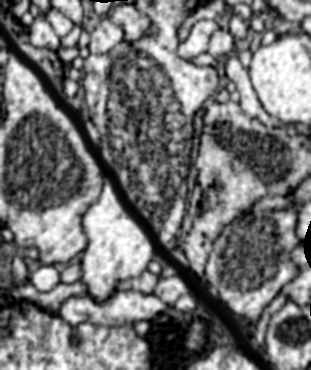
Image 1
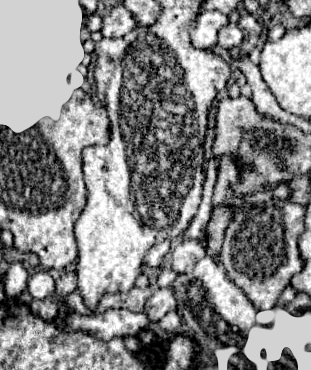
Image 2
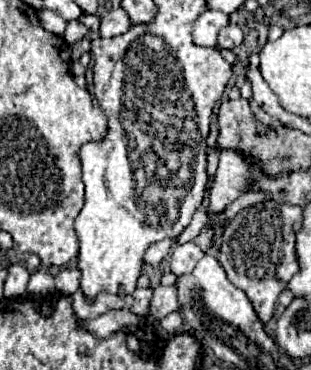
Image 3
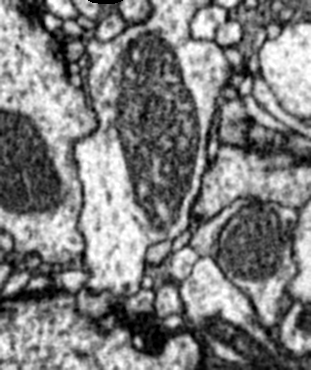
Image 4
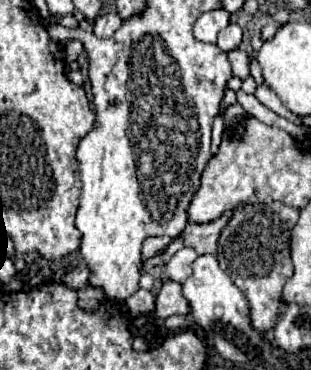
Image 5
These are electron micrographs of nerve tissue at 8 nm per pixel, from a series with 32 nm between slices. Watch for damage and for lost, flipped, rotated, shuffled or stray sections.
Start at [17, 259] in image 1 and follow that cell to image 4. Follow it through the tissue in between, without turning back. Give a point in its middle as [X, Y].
[18, 281]

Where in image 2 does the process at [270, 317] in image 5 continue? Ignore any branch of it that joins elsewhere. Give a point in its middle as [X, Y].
[261, 253]

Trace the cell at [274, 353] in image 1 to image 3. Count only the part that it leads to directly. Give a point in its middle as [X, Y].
[306, 329]

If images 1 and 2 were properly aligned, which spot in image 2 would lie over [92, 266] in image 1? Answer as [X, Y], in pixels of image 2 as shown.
[83, 280]

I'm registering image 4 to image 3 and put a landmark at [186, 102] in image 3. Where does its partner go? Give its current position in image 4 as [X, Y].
[183, 99]

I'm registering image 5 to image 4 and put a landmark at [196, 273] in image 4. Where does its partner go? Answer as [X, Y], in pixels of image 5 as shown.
[198, 271]

